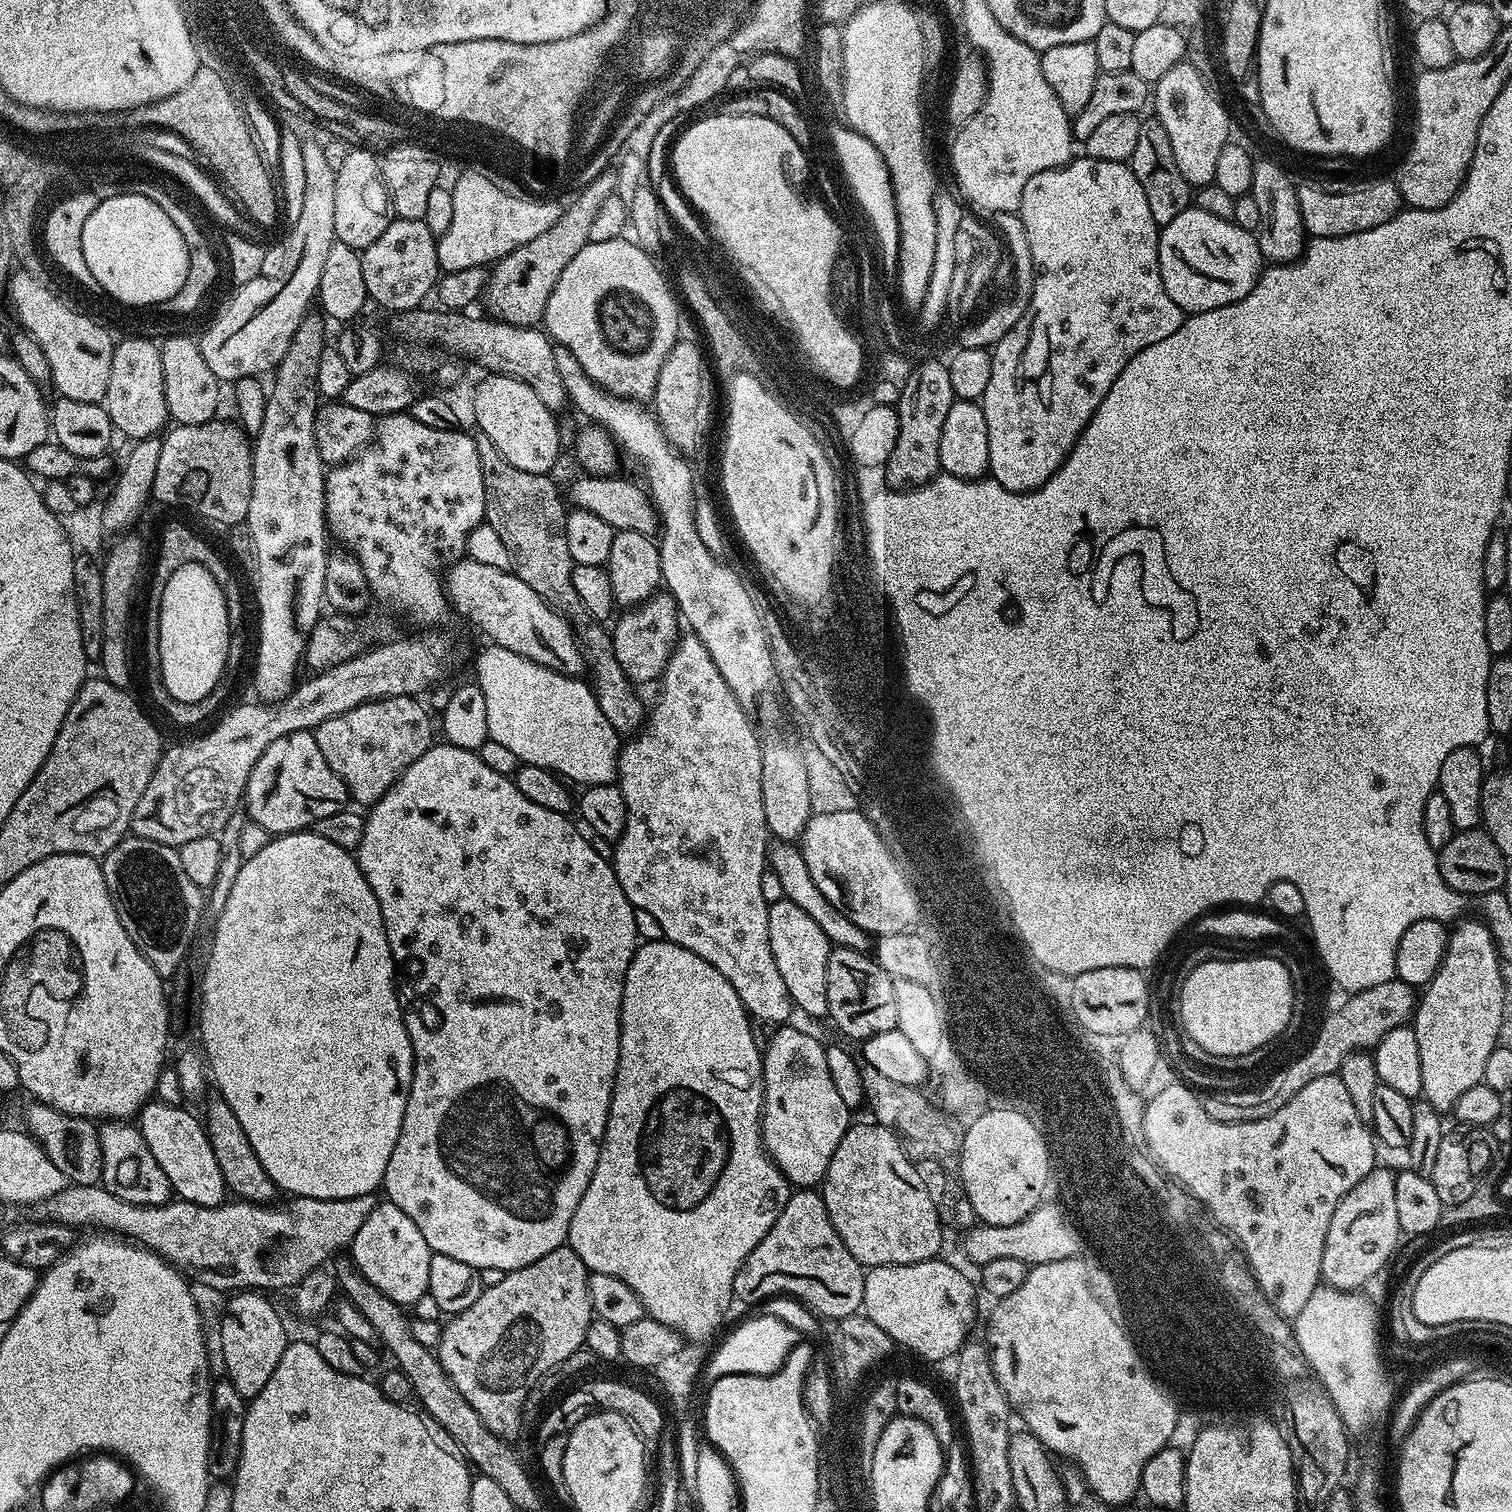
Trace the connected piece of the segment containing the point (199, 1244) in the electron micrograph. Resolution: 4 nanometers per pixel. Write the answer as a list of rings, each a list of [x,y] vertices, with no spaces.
[[[73,1184],[47,1199],[44,1209],[50,1213],[47,1215],[51,1221],[76,1230],[80,1230],[83,1224],[100,1224],[96,1226],[115,1230],[144,1245],[145,1248],[159,1252],[193,1281],[201,1280],[208,1288],[217,1288],[218,1291],[224,1292],[223,1294],[232,1294],[237,1290],[295,1288],[299,1280],[306,1278],[306,1274],[328,1262],[324,1260],[331,1261],[340,1252],[339,1248],[347,1249],[351,1245],[354,1234],[362,1230],[362,1222],[370,1218],[378,1203],[375,1195],[355,1196],[341,1200],[319,1200],[298,1196],[289,1201],[289,1204],[284,1204],[281,1208],[274,1208],[275,1206],[265,1206],[239,1198],[233,1199],[233,1204],[225,1202],[218,1206],[198,1206],[173,1198],[162,1206],[138,1206],[134,1202],[126,1202],[110,1194],[100,1184],[90,1186]]]

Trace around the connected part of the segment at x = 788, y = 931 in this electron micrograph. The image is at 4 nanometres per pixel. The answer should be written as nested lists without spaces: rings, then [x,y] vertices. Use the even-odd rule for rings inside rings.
[[[783,899],[768,906],[770,922],[770,950],[774,950],[774,962],[778,962],[778,971],[793,1005],[808,1016],[828,1016],[828,999],[826,998],[826,970],[828,955],[833,945],[814,922],[806,910],[800,909],[794,902]]]

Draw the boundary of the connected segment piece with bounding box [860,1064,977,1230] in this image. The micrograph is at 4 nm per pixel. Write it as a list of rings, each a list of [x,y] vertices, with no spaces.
[[[864,1064],[860,1073],[864,1083],[864,1099],[867,1107],[872,1107],[871,1119],[899,1136],[904,1152],[918,1170],[926,1190],[930,1190],[930,1200],[938,1210],[941,1225],[948,1230],[973,1227],[977,1223],[974,1206],[970,1206],[970,1198],[966,1198],[964,1183],[960,1181],[960,1151],[964,1134],[962,1124],[956,1121],[957,1117],[935,1103],[932,1105],[920,1093],[919,1087],[890,1082],[890,1078],[878,1074],[872,1064]]]

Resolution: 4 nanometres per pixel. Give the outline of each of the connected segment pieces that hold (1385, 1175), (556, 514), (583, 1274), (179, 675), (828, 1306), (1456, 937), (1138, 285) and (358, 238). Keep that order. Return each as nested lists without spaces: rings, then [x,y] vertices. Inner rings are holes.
[[[1377,1166],[1343,1196],[1334,1210],[1320,1267],[1321,1279],[1327,1287],[1336,1291],[1359,1291],[1387,1264],[1402,1238],[1395,1207],[1395,1181],[1393,1169]]]
[[[483,434],[476,436],[478,446],[478,460],[482,462],[482,486],[486,490],[486,506],[484,507],[484,518],[486,523],[498,532],[498,537],[506,544],[506,549],[512,555],[514,571],[534,594],[541,596],[546,603],[557,612],[566,617],[572,626],[572,633],[576,635],[576,642],[584,653],[584,663],[587,675],[590,677],[592,692],[596,696],[598,706],[602,714],[606,714],[606,722],[614,726],[614,730],[624,738],[631,738],[644,727],[646,719],[646,704],[636,697],[637,689],[632,681],[626,678],[622,666],[618,666],[618,658],[614,654],[614,642],[611,631],[590,610],[586,610],[582,598],[578,598],[578,590],[574,590],[574,578],[572,577],[573,562],[570,558],[570,546],[566,542],[566,518],[568,512],[564,508],[564,500],[556,489],[556,484],[548,474],[526,474],[526,470],[518,470],[518,466],[510,466],[502,454],[498,454],[498,446],[490,438]]]
[[[561,1246],[550,1250],[538,1262],[506,1272],[498,1286],[484,1289],[484,1293],[466,1310],[455,1313],[449,1324],[443,1325],[438,1355],[442,1370],[454,1382],[458,1394],[470,1402],[470,1406],[486,1422],[495,1436],[512,1438],[520,1428],[520,1415],[526,1412],[528,1396],[536,1384],[552,1367],[563,1365],[574,1350],[584,1347],[586,1330],[594,1319],[590,1294],[588,1293],[588,1267],[574,1254],[574,1250]]]
[[[183,564],[170,574],[160,604],[160,651],[162,682],[178,702],[198,703],[225,679],[228,643],[234,629],[228,625],[224,592],[214,574],[203,564]]]
[[[802,1188],[793,1191],[782,1214],[778,1214],[778,1222],[770,1226],[766,1238],[762,1238],[762,1242],[754,1246],[754,1250],[738,1270],[734,1278],[734,1296],[737,1301],[745,1300],[748,1304],[756,1304],[759,1300],[764,1302],[769,1298],[786,1295],[808,1305],[821,1317],[829,1316],[834,1322],[840,1322],[861,1311],[865,1273],[865,1269],[850,1254],[850,1250],[846,1250],[846,1242],[838,1238],[838,1230],[834,1230],[830,1214],[826,1214],[823,1195],[812,1188]]]
[[[1483,919],[1464,920],[1449,931],[1448,949],[1434,978],[1423,989],[1414,1013],[1414,1027],[1418,1038],[1418,1058],[1422,1061],[1422,1096],[1434,1110],[1451,1113],[1459,1096],[1470,1086],[1481,1083],[1486,1070],[1486,1058],[1494,1051],[1502,1024],[1503,967],[1502,957],[1496,951],[1496,939]]]
[[[1073,158],[1061,168],[1042,170],[1042,174],[1034,174],[1030,182],[1022,190],[1019,217],[1026,230],[1026,238],[1030,242],[1032,266],[1035,272],[1032,281],[1031,310],[1025,312],[1021,320],[1016,323],[1014,330],[1006,334],[991,349],[992,373],[990,382],[986,385],[982,397],[982,407],[986,414],[986,430],[990,438],[990,458],[988,459],[988,472],[991,479],[998,481],[1006,490],[1011,492],[1033,492],[1048,481],[1062,466],[1062,462],[1070,454],[1070,450],[1078,442],[1080,435],[1086,430],[1090,418],[1098,410],[1102,398],[1110,394],[1110,386],[1114,386],[1114,378],[1126,370],[1126,362],[1134,358],[1146,346],[1154,346],[1154,342],[1162,342],[1162,338],[1170,338],[1174,330],[1184,325],[1186,314],[1166,294],[1166,286],[1162,282],[1160,273],[1160,228],[1150,215],[1150,206],[1146,202],[1146,190],[1134,178],[1131,167],[1127,163],[1102,162],[1091,158]]]
[[[353,147],[349,150],[342,170],[336,172],[334,182],[334,230],[337,241],[357,250],[370,246],[370,242],[380,237],[382,230],[386,230],[394,218],[377,153],[367,152],[372,150],[364,148]]]

